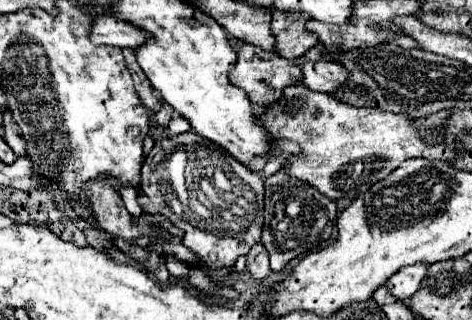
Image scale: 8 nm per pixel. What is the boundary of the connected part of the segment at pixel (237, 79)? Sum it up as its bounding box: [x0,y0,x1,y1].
[229,43,301,105]

